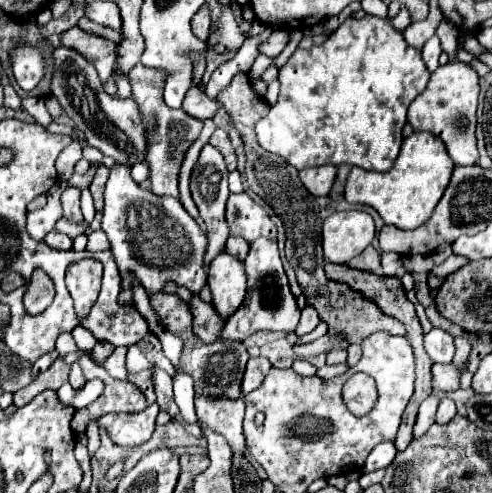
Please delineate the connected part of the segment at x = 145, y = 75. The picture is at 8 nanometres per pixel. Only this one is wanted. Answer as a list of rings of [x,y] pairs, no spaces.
[[[136,64],[128,72],[128,80],[132,84],[132,100],[138,104],[142,128],[146,134],[146,166],[150,168],[150,182],[152,182],[150,190],[158,196],[180,198],[180,194],[178,194],[180,166],[184,162],[186,150],[200,136],[204,122],[186,114],[184,110],[174,110],[174,108],[166,106],[164,96],[162,96],[166,74],[162,74],[162,70],[148,68],[144,64]]]

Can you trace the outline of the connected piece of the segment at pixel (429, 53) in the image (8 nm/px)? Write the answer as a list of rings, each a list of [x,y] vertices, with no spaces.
[[[432,36],[432,38],[424,44],[424,48],[422,48],[424,62],[426,62],[426,66],[428,66],[430,72],[434,72],[434,70],[438,68],[440,52],[442,52],[442,48],[440,48],[440,40],[438,40],[438,36]]]

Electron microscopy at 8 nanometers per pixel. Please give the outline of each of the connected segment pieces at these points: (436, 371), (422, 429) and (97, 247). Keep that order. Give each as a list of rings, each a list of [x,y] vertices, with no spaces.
[[[434,364],[432,366],[432,388],[436,392],[458,390],[458,372],[452,364]]]
[[[436,394],[428,396],[422,404],[420,404],[420,410],[418,410],[418,418],[416,418],[416,424],[414,424],[414,438],[420,438],[426,434],[426,430],[434,424],[434,414],[436,414],[436,406],[438,406],[438,398]]]
[[[99,229],[95,233],[94,231],[88,237],[88,244],[86,249],[96,252],[103,251],[110,248],[109,241],[103,230]]]

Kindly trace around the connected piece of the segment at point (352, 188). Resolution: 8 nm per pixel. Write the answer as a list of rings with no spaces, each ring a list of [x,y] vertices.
[[[414,132],[404,138],[396,164],[390,172],[368,172],[364,168],[352,168],[346,180],[346,200],[352,204],[372,206],[386,224],[398,228],[418,228],[426,222],[442,198],[454,162],[450,160],[444,144],[430,132]]]

